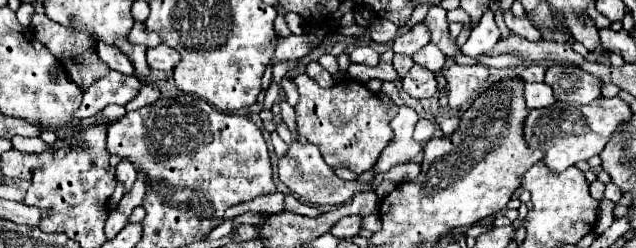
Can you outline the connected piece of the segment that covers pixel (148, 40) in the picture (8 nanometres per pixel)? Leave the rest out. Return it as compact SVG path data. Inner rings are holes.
M135 22L135 24L133 24L131 34L127 36L127 40L129 40L131 44L145 44L145 46L157 46L157 44L163 44L163 40L159 38L159 34L147 30L143 22Z

